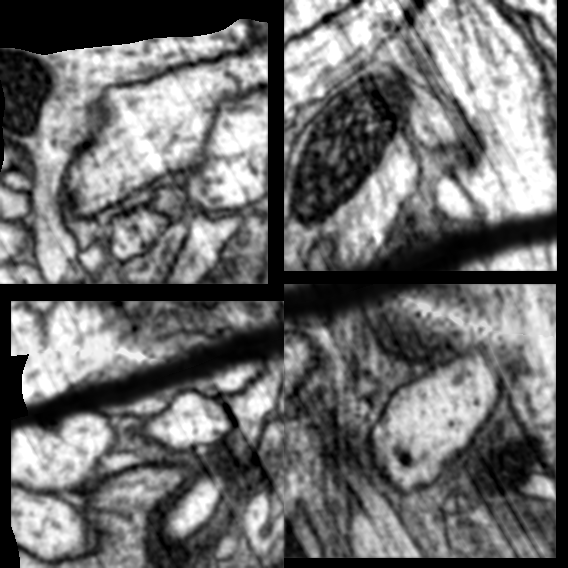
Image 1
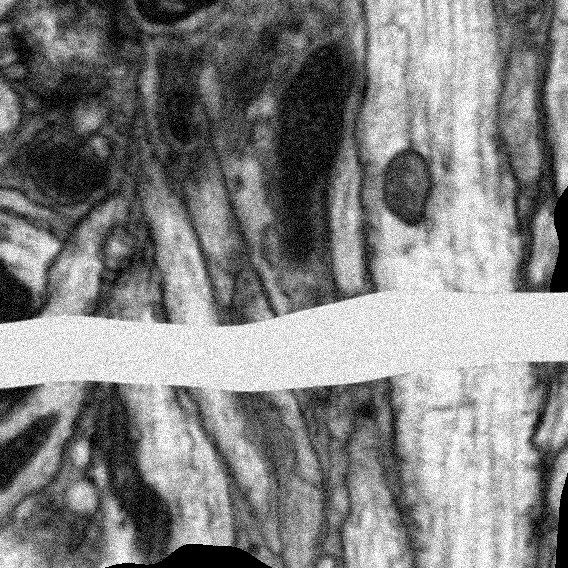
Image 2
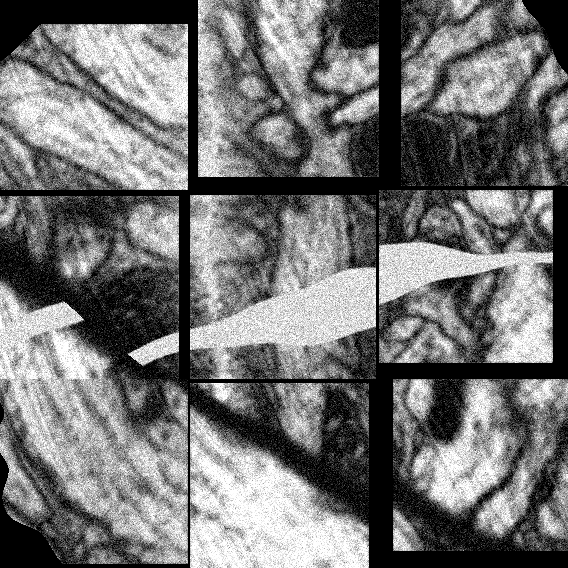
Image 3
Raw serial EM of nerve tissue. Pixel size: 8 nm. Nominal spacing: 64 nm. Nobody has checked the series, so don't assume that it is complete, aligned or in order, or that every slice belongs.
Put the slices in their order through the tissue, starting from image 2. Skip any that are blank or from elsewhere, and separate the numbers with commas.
2, 3, 1

